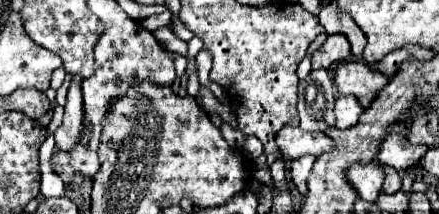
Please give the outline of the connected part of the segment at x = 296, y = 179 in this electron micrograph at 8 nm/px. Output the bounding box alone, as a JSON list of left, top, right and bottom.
[291,155,315,195]

